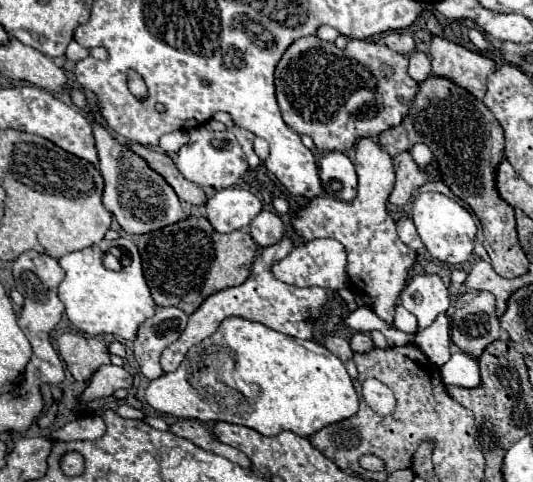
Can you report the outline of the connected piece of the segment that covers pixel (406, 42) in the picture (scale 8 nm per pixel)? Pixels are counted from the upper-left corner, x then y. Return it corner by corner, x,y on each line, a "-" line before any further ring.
393,31
385,37
385,45
401,55
409,55
415,49
413,37
409,33
401,33
401,31

